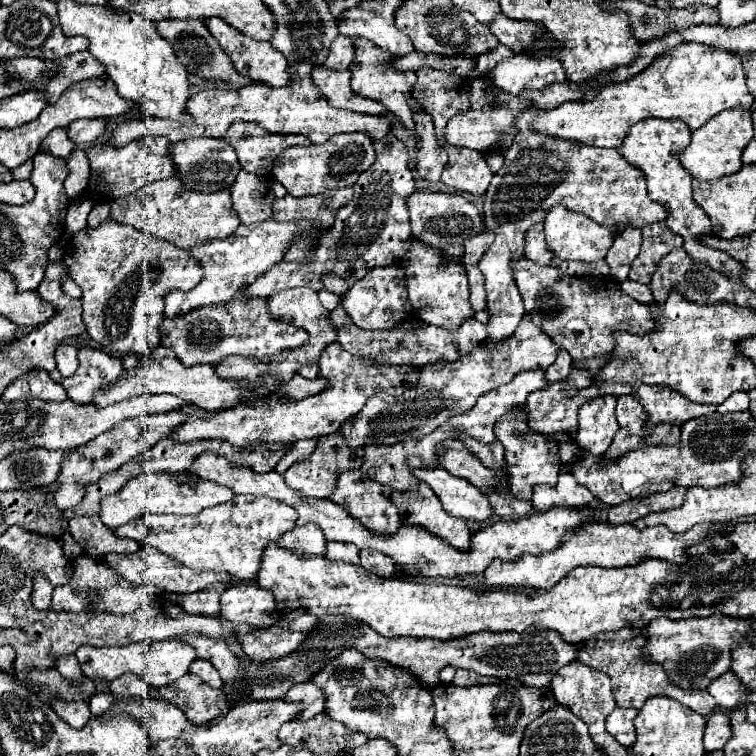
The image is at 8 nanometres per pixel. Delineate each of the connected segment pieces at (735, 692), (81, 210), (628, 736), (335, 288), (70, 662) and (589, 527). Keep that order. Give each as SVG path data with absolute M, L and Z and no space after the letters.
M727 671L727 673L721 675L719 679L715 679L715 681L709 685L707 691L715 697L717 705L723 707L723 709L727 709L727 711L735 709L735 707L741 703L741 699L745 697L743 683L741 683L731 671Z
M77 199L69 205L69 211L67 211L67 223L65 223L65 229L69 235L75 235L77 231L85 229L87 227L87 215L89 211L93 209L93 201L91 199Z
M615 709L609 717L607 717L607 731L623 745L623 747L631 747L635 743L635 727L633 727L633 719L635 719L637 711L635 709Z
M327 275L327 277L323 279L323 283L325 283L325 289L327 289L327 291L331 291L331 293L335 293L335 295L339 295L339 297L347 291L347 283L345 283L343 279L335 277L335 275Z
M75 655L59 657L59 659L55 661L55 667L57 667L57 671L59 671L61 675L65 675L65 677L67 677L69 681L73 681L73 683L79 683L81 677L83 677L83 671L79 669L79 663L77 663Z
M587 523L579 531L571 531L571 535L563 535L563 545L547 555L523 555L515 563L501 563L495 559L491 567L485 571L485 583L489 587L527 587L527 589L551 589L557 585L571 569L579 565L597 565L597 567L625 567L637 565L647 557L665 559L669 563L687 563L685 547L709 539L715 547L727 549L727 539L721 535L721 527L717 525L695 525L687 533L673 533L667 527L657 525L643 531L637 531L631 523L627 525L609 525L609 523Z

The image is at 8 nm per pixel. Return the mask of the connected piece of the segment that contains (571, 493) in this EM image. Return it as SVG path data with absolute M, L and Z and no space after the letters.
M565 469L559 473L557 487L539 485L533 493L533 511L545 511L547 507L575 507L585 509L595 501L595 495L575 481Z

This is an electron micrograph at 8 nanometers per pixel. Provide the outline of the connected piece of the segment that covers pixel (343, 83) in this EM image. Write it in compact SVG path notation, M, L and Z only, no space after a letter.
M313 67L311 79L321 89L321 93L327 97L331 107L337 109L351 109L357 113L371 113L381 115L381 103L373 99L365 99L361 95L355 95L349 85L349 71L331 71L327 67Z

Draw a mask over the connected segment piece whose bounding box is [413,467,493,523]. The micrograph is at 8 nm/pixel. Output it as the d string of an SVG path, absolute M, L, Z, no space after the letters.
M433 467L427 471L419 469L413 471L413 475L419 481L431 485L435 495L439 495L443 509L449 515L463 517L467 521L479 521L479 523L491 519L493 515L491 503L477 487L471 487L467 479L459 479L441 467Z

